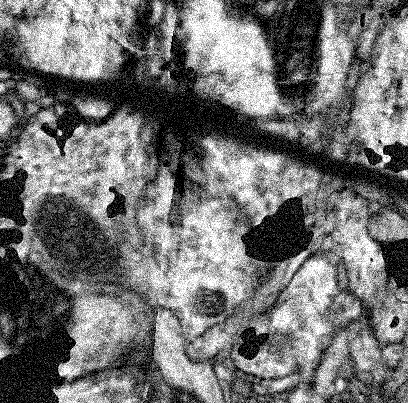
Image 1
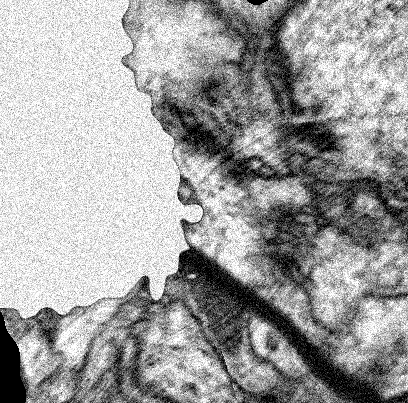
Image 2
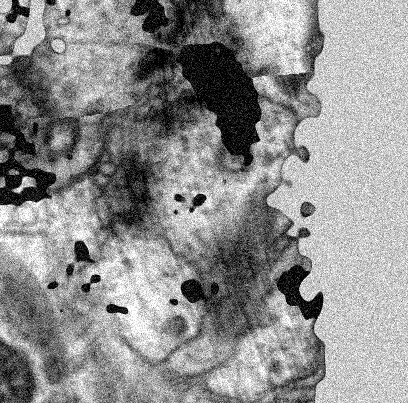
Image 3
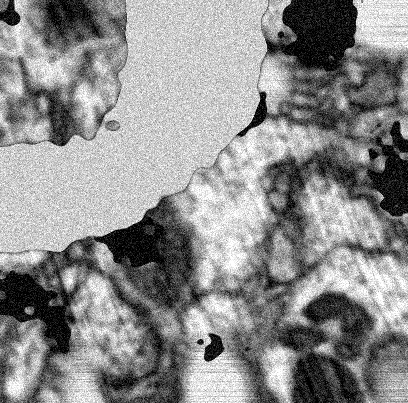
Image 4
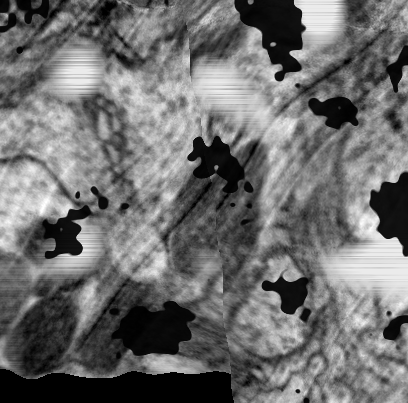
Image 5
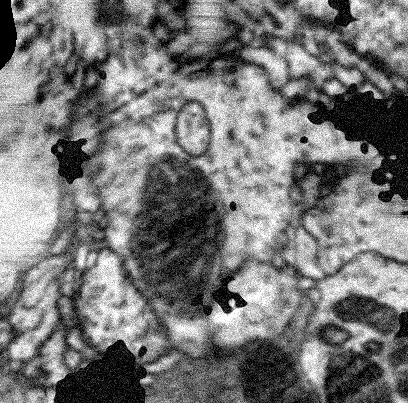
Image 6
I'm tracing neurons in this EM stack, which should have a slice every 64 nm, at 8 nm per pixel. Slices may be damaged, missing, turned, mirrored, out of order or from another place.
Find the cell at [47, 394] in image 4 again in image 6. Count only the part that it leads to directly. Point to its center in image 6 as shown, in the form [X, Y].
[49, 369]

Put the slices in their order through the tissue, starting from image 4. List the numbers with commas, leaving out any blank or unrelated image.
4, 6, 5, 2, 3, 1

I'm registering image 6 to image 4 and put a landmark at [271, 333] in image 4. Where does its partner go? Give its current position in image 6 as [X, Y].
[303, 325]

